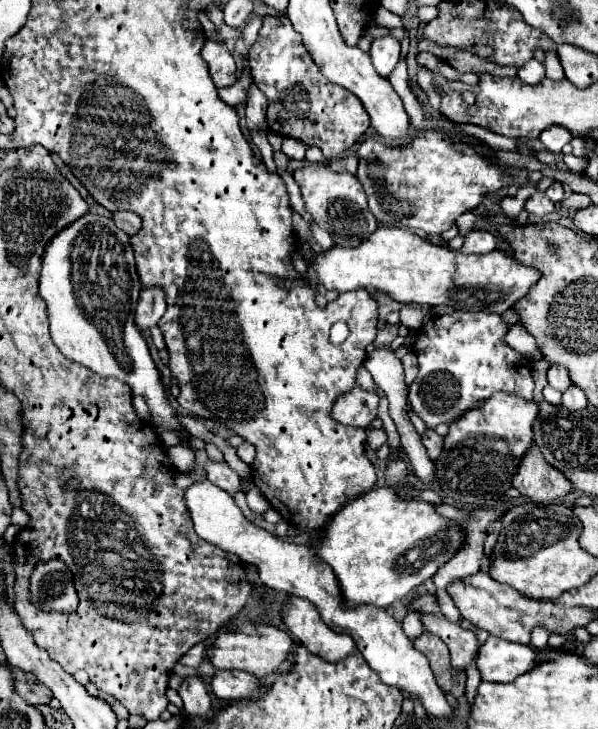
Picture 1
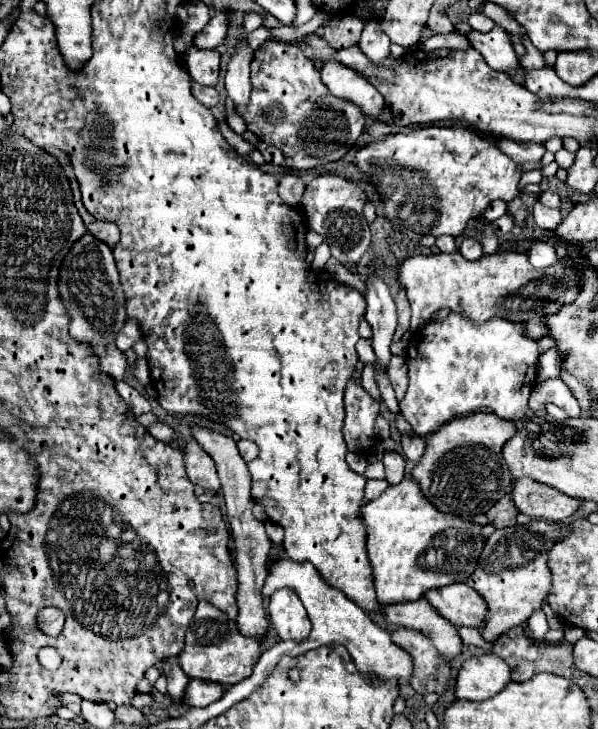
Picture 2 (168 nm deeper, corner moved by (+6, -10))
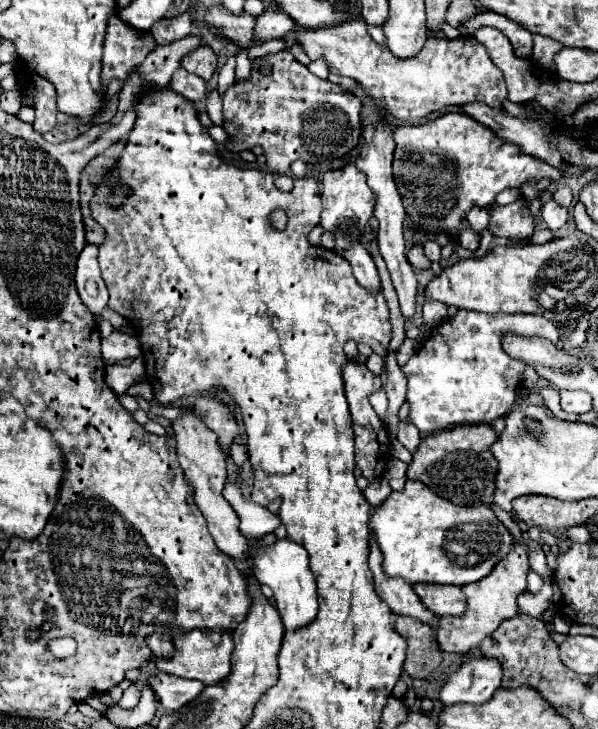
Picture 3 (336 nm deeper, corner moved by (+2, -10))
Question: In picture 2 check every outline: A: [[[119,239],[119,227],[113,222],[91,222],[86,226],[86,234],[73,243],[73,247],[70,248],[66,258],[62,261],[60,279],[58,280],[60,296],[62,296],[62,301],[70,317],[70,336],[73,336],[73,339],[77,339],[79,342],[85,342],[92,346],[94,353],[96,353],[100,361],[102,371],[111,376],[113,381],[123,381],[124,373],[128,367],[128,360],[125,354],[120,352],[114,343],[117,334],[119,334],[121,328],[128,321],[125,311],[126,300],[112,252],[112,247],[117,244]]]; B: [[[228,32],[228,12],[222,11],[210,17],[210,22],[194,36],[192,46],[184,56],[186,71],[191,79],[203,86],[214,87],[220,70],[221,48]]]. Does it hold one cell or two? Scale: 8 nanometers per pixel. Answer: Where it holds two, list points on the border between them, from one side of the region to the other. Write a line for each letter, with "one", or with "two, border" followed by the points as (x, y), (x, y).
A: two, border (86, 233), (88, 232), (101, 239), (111, 247)
B: two, border (192, 45), (198, 48), (215, 48), (218, 50)

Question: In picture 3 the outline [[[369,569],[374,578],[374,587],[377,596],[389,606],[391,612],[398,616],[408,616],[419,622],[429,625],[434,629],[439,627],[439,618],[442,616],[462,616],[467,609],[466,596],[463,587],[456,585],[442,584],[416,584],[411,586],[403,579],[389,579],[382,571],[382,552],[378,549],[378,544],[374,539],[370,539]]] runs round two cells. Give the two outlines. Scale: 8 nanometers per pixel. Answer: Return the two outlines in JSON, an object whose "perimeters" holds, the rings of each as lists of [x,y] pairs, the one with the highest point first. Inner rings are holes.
{"perimeters":[[[[372,538],[368,563],[374,578],[375,592],[385,601],[395,617],[408,616],[434,629],[439,627],[440,616],[424,606],[413,586],[406,584],[403,579],[389,579],[385,576],[382,571],[382,552]]],[[[416,584],[413,586],[424,606],[437,616],[462,616],[467,609],[463,587],[442,584]]]]}

